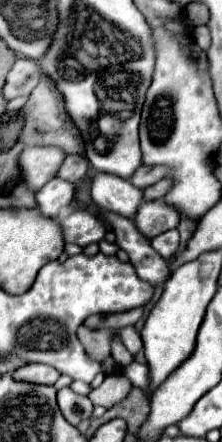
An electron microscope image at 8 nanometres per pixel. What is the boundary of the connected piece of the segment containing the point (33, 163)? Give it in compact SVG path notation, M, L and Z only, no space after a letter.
M53 145L25 147L19 159L25 183L31 189L41 189L47 181L55 177L65 157L67 153L63 153L63 149L55 149Z

